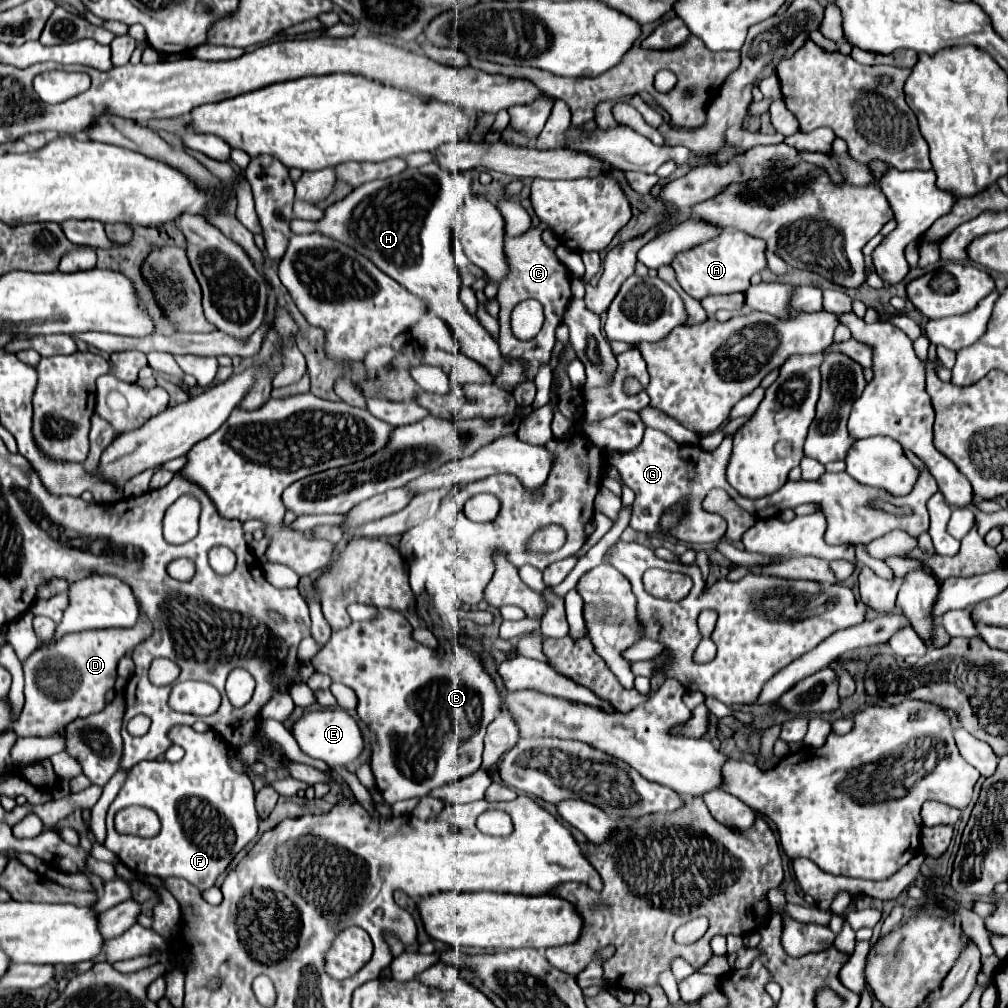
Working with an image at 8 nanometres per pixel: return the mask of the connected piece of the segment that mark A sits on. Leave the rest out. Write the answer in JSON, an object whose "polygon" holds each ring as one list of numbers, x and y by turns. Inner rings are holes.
{"polygon":[[722,230,716,238,710,238,708,242,694,246,692,250,676,254,670,266,674,268,676,280,682,286,682,290,692,298,702,300,712,294,730,294,730,292,748,290,752,274,760,272,768,264,764,250,766,242,760,238,748,236,738,230,728,230,728,232]]}

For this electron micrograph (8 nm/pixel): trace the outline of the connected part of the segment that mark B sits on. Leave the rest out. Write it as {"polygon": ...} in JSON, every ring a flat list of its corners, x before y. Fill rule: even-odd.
{"polygon":[[382,608,372,622,352,622,342,630,334,630,328,644,312,658,312,666,328,674,332,682,354,688,358,696,358,716,376,736,376,750,370,766,378,790,388,804,426,796,430,790,464,778,480,768,486,728,498,716,502,696,492,676,484,670,484,662,476,650,462,646,456,648,454,654,448,654,440,648,418,644,412,640,408,620,396,610]]}

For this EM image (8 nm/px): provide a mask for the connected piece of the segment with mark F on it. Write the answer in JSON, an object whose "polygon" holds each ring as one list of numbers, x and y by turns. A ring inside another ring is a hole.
{"polygon":[[178,726,170,730,169,738,173,743,184,748,184,758,176,764,170,762,140,762,130,772,126,782,122,784,118,796,108,808,106,816,106,828,108,836,104,846,112,850,124,866,128,866,138,876,156,876,156,878,184,878,198,890,208,890,214,886,216,878,228,868,228,864,234,860,234,856,246,848,256,836,258,836,258,824,260,816,256,810,256,792,252,786,252,780,248,774,236,774,232,772,228,764,228,750,224,746,224,740,216,736,212,730,198,734,190,726],[126,806,146,806,154,810,160,818,160,834,154,838,138,838,138,836,120,836,114,830,114,814]]}

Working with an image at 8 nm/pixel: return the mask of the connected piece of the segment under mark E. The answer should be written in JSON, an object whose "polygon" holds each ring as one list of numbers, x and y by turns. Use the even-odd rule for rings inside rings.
{"polygon":[[328,708,328,710,304,714,294,724,292,736,296,738,304,754,308,754,310,758,324,760,332,770,336,770,338,766,348,766,350,762,356,762,360,758,360,752,364,750,364,736,360,734,360,726,342,708,336,708,336,710]]}

